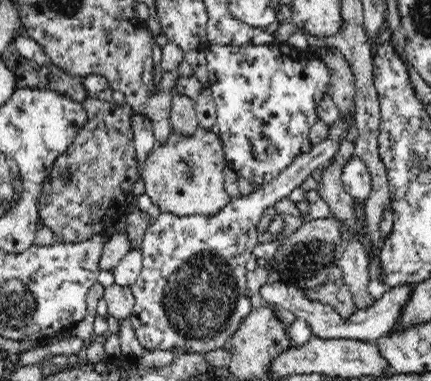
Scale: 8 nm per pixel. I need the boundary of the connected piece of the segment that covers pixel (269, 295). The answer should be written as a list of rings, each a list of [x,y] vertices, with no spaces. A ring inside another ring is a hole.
[[[277,270],[271,272],[266,283],[260,288],[262,298],[271,304],[281,308],[287,308],[295,314],[297,319],[303,319],[309,322],[313,334],[322,339],[351,339],[373,342],[386,334],[392,332],[405,302],[411,296],[412,288],[409,285],[395,287],[394,289],[387,289],[381,299],[375,300],[371,306],[367,308],[356,308],[355,312],[344,319],[334,308],[325,305],[319,301],[313,301],[305,297],[305,293],[301,288],[295,284],[292,278],[279,273]]]

